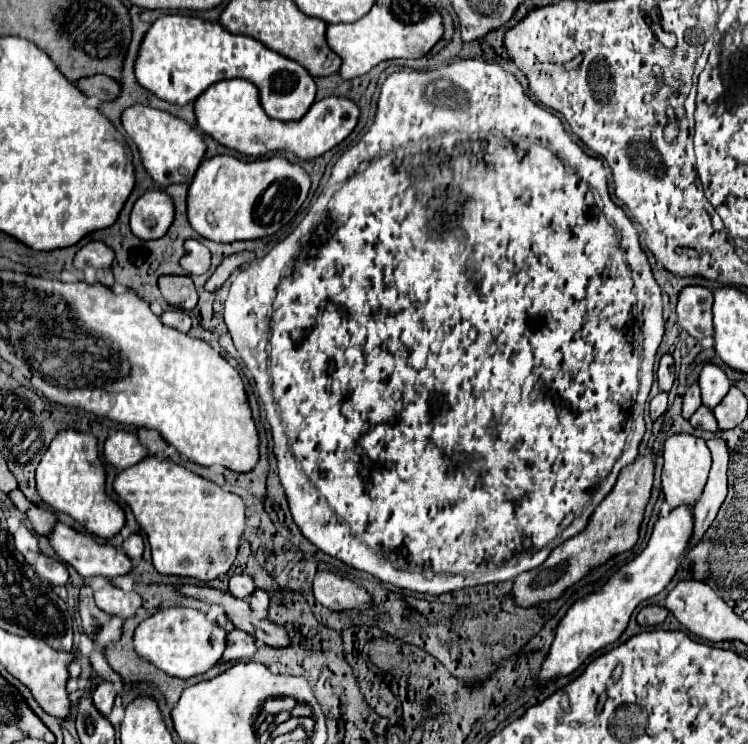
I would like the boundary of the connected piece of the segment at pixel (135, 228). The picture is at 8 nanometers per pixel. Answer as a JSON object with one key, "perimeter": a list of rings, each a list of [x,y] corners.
{"perimeter":[[[147,191],[139,197],[131,211],[131,231],[143,239],[151,241],[163,237],[175,217],[173,199],[165,191]]]}

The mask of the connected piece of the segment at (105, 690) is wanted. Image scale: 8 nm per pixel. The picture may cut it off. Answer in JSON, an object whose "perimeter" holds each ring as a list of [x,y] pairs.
{"perimeter":[[[109,681],[101,683],[95,693],[93,693],[93,703],[95,703],[95,709],[103,715],[103,717],[109,717],[111,713],[111,707],[113,707],[113,701],[115,701],[115,689]]]}

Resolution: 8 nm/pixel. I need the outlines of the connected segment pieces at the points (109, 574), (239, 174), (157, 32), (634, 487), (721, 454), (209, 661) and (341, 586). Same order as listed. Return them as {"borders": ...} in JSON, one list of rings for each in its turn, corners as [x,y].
{"borders":[[[[57,523],[53,533],[49,535],[51,539],[51,545],[53,549],[57,551],[57,555],[69,563],[71,567],[75,567],[75,571],[83,577],[95,577],[95,575],[101,575],[101,577],[107,577],[107,579],[113,579],[113,577],[119,577],[119,575],[127,575],[131,573],[133,569],[133,563],[131,559],[121,551],[121,549],[115,549],[113,545],[109,543],[99,543],[93,535],[85,535],[85,533],[79,533],[75,531],[73,527],[65,525],[65,523]]],[[[218,155],[205,159],[195,173],[195,179],[189,183],[187,217],[191,227],[201,237],[217,243],[261,239],[277,233],[295,217],[307,199],[309,187],[311,179],[307,171],[289,163],[283,155],[257,161],[241,161],[231,155]]],[[[195,15],[159,17],[141,43],[135,75],[159,99],[175,105],[193,103],[217,81],[243,77],[257,85],[265,113],[277,121],[299,121],[313,105],[317,93],[311,73],[297,61],[267,49],[251,37],[227,33],[217,21],[205,21]]],[[[651,455],[637,457],[631,465],[627,465],[613,487],[613,491],[603,499],[603,503],[595,509],[595,513],[589,519],[589,525],[579,535],[567,539],[563,545],[555,547],[547,561],[523,575],[517,575],[513,579],[511,597],[519,607],[535,607],[547,601],[561,599],[563,593],[581,581],[585,575],[589,575],[591,569],[603,565],[607,559],[629,551],[639,537],[639,527],[643,523],[645,505],[651,497],[653,487],[653,475],[655,475],[655,461]]],[[[717,439],[707,441],[707,445],[709,445],[711,457],[713,457],[713,467],[709,471],[705,491],[703,491],[699,503],[695,503],[695,507],[693,507],[693,535],[689,539],[687,551],[693,549],[699,543],[699,539],[705,535],[709,525],[715,521],[717,511],[727,495],[727,463],[729,463],[727,445]]],[[[167,607],[147,617],[135,629],[135,649],[141,659],[153,663],[171,677],[189,679],[201,675],[219,663],[227,645],[227,633],[215,621],[209,621],[203,611],[193,607]]],[[[319,571],[313,579],[315,599],[331,611],[363,611],[371,607],[373,599],[365,587],[335,575],[331,571]]]]}

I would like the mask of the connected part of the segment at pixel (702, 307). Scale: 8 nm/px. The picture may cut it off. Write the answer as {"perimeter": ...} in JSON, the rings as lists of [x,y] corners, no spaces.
{"perimeter":[[[685,287],[679,295],[677,317],[681,329],[685,329],[697,341],[713,337],[713,293],[705,287]]]}

